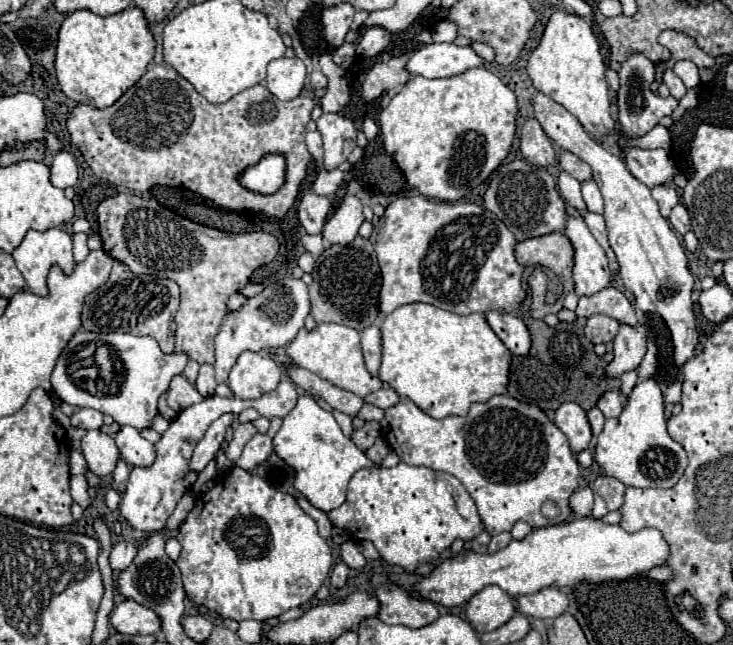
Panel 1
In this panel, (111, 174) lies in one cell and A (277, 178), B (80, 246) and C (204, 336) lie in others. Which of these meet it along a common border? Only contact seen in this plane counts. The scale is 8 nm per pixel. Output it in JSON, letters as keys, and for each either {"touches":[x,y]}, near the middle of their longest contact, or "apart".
{"A":{"touches":[256,163]},"B":"apart","C":{"touches":[135,192]}}

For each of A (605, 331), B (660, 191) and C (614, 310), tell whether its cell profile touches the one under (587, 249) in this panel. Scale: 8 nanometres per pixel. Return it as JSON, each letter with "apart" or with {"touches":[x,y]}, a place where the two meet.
{"A":"apart","B":"apart","C":{"touches":[596,293]}}

